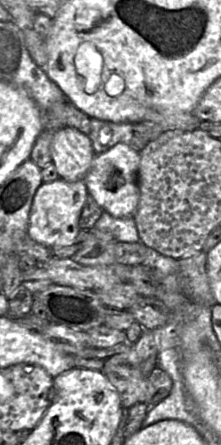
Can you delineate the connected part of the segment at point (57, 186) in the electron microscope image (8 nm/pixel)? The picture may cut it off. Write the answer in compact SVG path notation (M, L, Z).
M58 177L53 182L42 183L30 208L27 234L49 249L72 244L80 230L79 219L87 198L84 180L67 182Z

